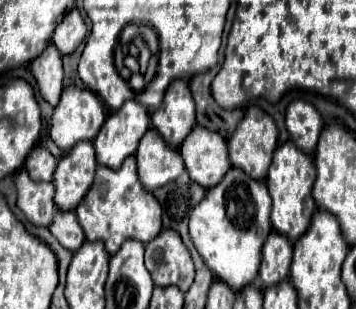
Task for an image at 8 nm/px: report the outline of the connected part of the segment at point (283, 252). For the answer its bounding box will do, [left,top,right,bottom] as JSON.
[259,231,293,287]

